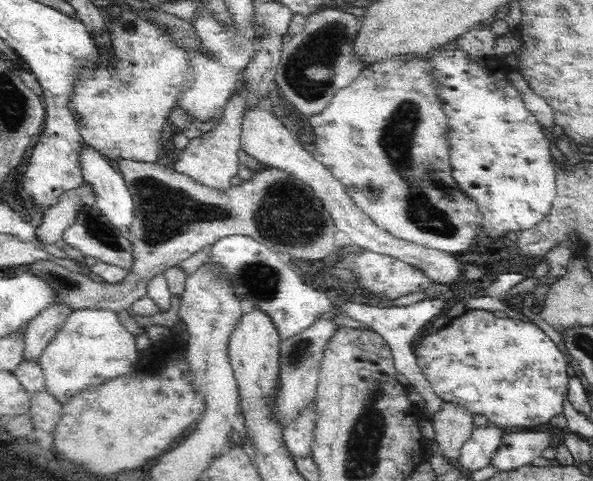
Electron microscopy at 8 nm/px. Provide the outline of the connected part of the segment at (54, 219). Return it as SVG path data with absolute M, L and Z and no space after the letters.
M84 185L67 191L58 198L53 206L44 208L43 222L37 228L39 239L49 244L60 240L63 228L67 228L75 219L73 216L77 216L79 205L95 205L91 191Z

